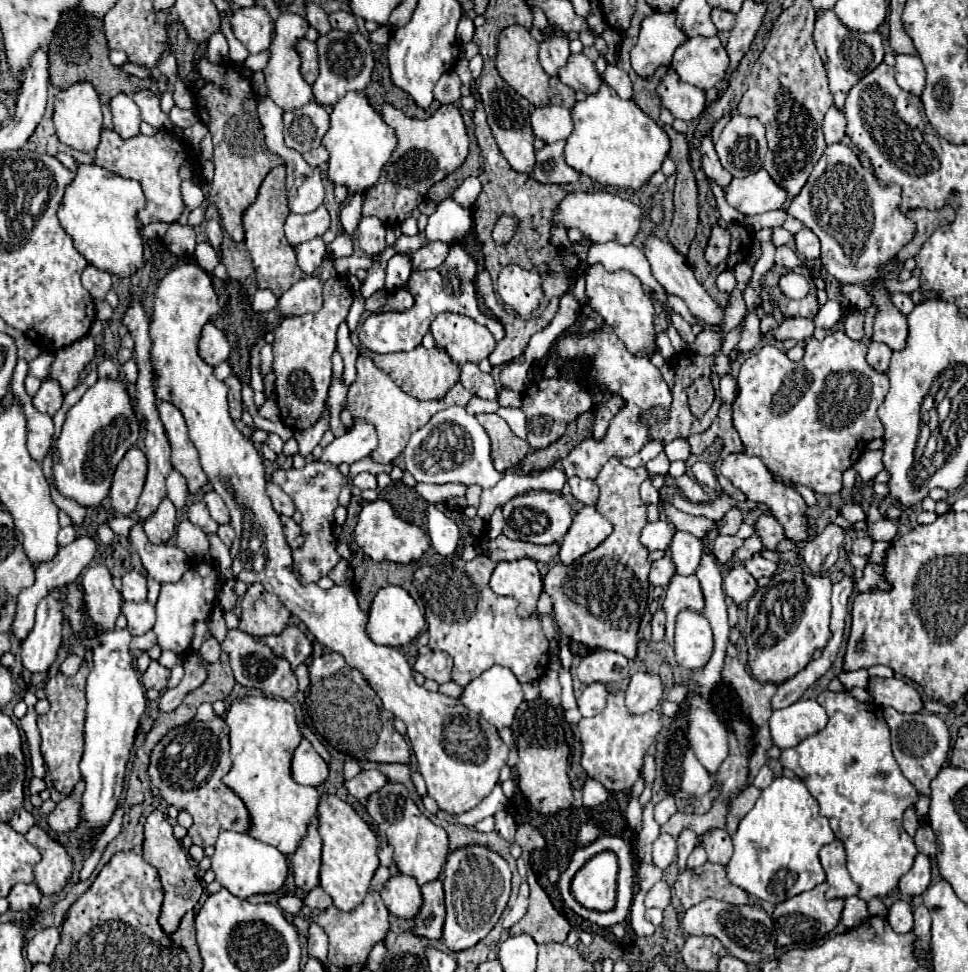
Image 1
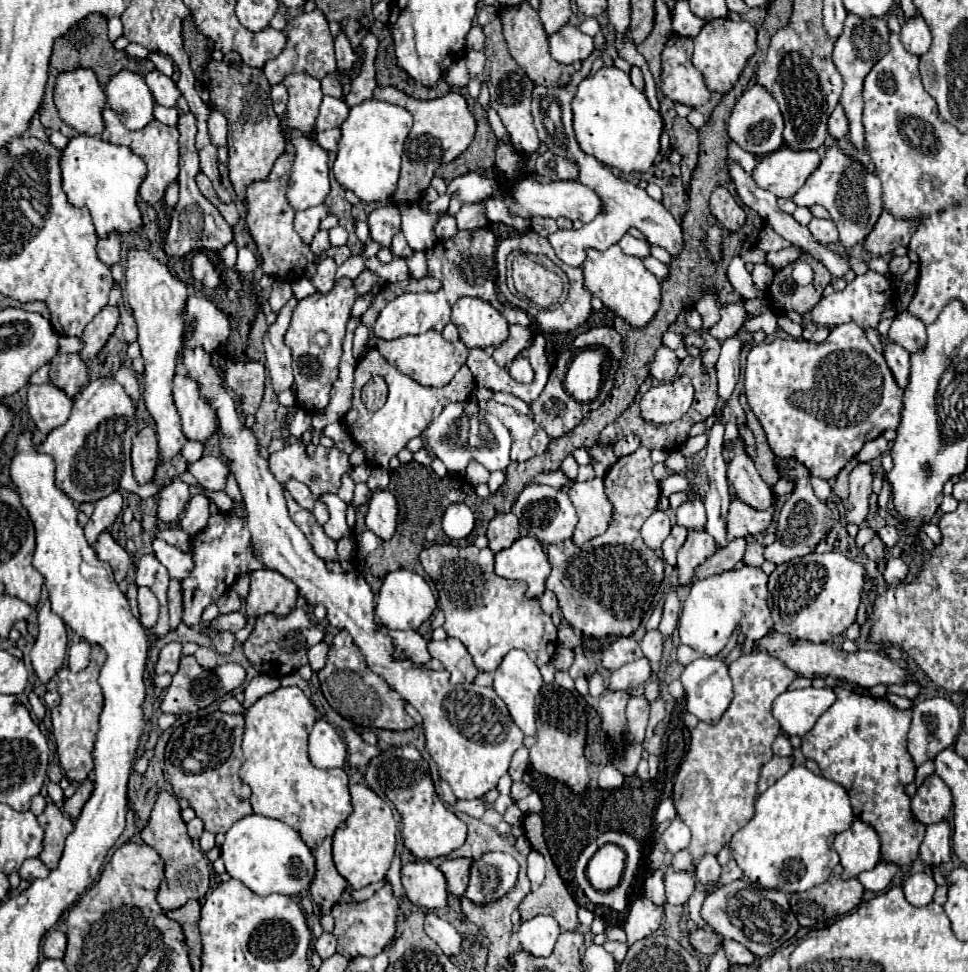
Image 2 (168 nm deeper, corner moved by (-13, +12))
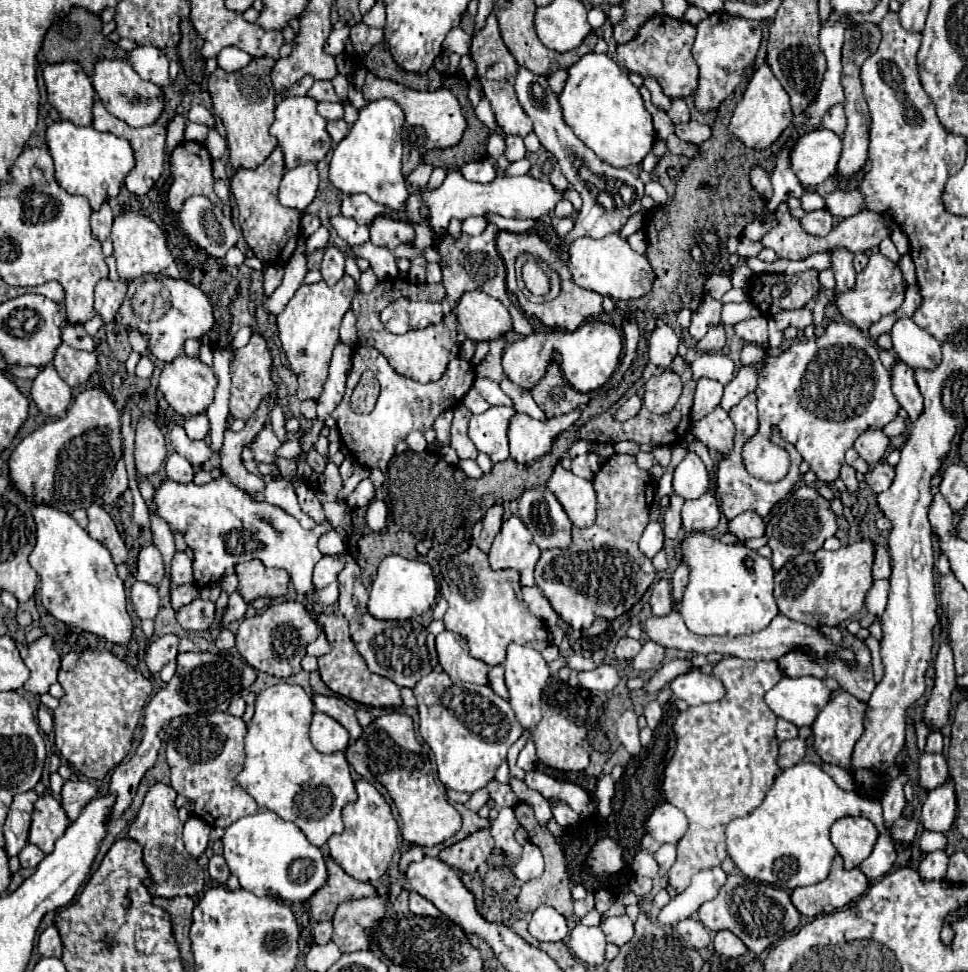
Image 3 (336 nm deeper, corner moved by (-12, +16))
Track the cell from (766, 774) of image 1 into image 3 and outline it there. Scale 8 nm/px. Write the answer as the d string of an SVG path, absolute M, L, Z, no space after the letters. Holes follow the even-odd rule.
M777 720L777 728L775 728L775 734L777 734L777 740L779 742L785 742L785 740L793 740L797 738L797 726L795 724L789 724L787 720Z

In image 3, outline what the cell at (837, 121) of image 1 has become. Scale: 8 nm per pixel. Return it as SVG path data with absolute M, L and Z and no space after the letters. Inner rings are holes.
M835 104L833 108L829 108L823 118L821 118L821 126L835 132L837 136L843 134L845 130L845 112L843 112L843 106L841 104Z

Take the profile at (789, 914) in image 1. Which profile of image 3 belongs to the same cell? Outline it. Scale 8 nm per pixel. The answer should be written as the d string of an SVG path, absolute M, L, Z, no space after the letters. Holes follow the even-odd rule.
M837 856L833 860L829 876L813 886L795 888L791 894L793 906L799 910L801 916L817 918L835 910L841 910L849 902L857 900L869 882L859 868L845 870L843 860Z

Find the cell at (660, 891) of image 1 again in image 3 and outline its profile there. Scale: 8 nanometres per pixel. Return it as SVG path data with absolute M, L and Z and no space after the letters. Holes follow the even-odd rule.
M725 656L721 662L715 664L713 676L717 676L725 684L727 694L719 702L689 706L687 712L679 712L673 724L673 730L677 734L677 750L671 762L667 764L663 778L663 792L667 802L683 810L689 820L689 830L677 844L677 862L669 870L669 886L677 892L689 886L689 878L693 876L693 872L699 872L701 868L709 866L719 866L723 862L723 858L727 856L727 824L733 818L749 816L749 812L753 812L753 808L761 804L765 792L769 790L769 784L773 784L773 778L777 774L777 716L767 708L763 696L783 678L783 670L773 660L741 660L735 656Z

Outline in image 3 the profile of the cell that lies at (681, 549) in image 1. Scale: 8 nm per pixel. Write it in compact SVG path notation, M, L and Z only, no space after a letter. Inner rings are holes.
M687 454L675 468L673 494L683 500L697 500L709 490L709 474L697 454Z

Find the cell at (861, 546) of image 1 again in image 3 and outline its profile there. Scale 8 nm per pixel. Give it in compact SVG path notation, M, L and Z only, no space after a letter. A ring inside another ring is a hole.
M875 546L875 562L873 562L873 578L889 578L891 576L891 558L887 548Z

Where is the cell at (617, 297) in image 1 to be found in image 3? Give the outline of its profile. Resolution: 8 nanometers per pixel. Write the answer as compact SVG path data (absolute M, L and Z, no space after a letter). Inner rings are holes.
M609 234L603 240L577 238L569 246L569 270L577 286L613 300L637 300L649 294L655 282L655 272L647 258L631 250L627 240L623 240L619 234Z

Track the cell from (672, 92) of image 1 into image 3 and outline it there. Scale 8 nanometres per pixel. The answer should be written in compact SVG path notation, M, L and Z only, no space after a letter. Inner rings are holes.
M657 14L641 26L639 34L631 42L617 46L615 60L621 62L621 66L625 66L629 72L653 76L661 84L665 96L687 98L693 96L699 80L699 66L691 56L693 40L695 40L695 26L665 14Z

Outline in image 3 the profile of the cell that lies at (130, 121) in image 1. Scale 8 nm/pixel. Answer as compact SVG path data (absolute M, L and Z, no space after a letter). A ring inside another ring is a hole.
M99 60L95 64L93 88L99 94L105 108L115 118L127 122L131 128L141 128L141 126L153 124L163 110L163 90L153 82L141 80L139 74L125 60Z

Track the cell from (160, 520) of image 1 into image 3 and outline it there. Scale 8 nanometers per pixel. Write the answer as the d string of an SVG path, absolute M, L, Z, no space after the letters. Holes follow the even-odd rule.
M171 454L167 458L167 478L169 480L175 480L179 484L187 484L187 482L193 482L193 466L179 454Z

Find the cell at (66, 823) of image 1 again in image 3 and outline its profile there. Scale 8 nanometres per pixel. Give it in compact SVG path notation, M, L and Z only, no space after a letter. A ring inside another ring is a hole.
M67 780L65 786L63 786L63 810L67 812L69 820L77 820L77 812L81 812L81 804L85 804L85 800L91 800L93 796L97 796L97 788L89 782L83 782L83 780Z

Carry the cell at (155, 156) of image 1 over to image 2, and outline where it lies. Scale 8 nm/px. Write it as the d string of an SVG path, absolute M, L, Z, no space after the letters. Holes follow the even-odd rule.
M108 106L102 112L102 120L104 120L102 140L110 142L110 144L126 144L126 146L130 146L132 152L142 156L144 162L146 162L148 172L146 172L146 178L142 180L140 190L138 190L142 200L148 202L148 204L156 204L158 200L162 200L168 184L178 178L178 128L166 126L166 124L158 122L158 120L152 120L146 128L132 132L132 130L124 128L124 124L116 116L116 112L112 108L108 108Z

